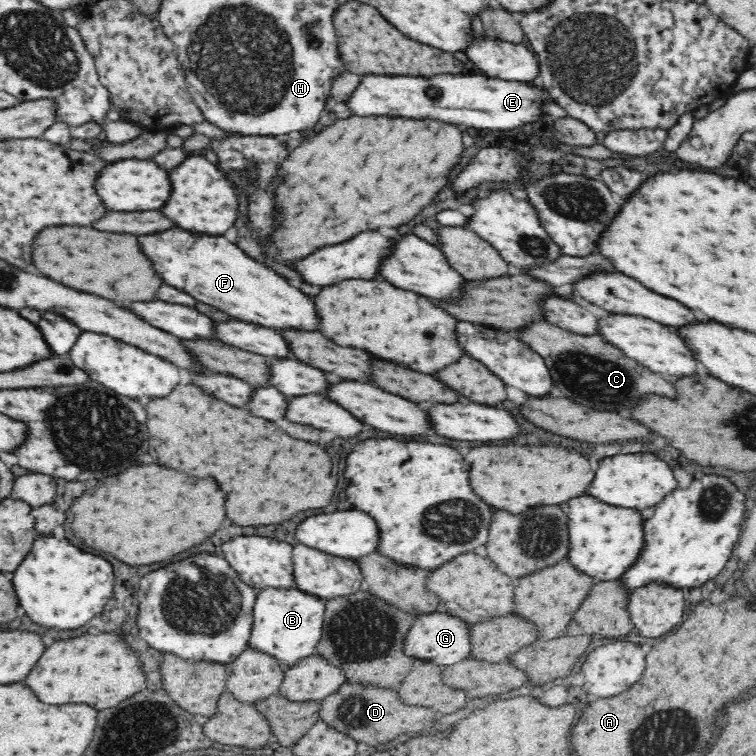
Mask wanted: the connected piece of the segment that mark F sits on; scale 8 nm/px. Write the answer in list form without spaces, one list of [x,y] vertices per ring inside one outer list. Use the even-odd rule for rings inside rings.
[[[172,228],[168,232],[144,236],[144,252],[148,252],[152,260],[156,260],[156,268],[160,268],[160,274],[168,284],[192,294],[200,302],[206,302],[236,316],[238,320],[264,324],[268,328],[300,326],[298,330],[306,332],[314,332],[320,326],[320,314],[312,296],[308,296],[300,288],[290,286],[288,280],[282,278],[278,272],[252,260],[236,244],[228,242],[222,236],[216,238],[198,234],[196,238],[194,232]],[[212,250],[216,260],[208,260],[208,264],[204,266],[200,252],[208,252],[210,256]]]

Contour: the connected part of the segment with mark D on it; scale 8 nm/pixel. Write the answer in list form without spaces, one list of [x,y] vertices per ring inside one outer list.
[[[342,684],[334,694],[320,702],[319,714],[320,720],[326,724],[332,724],[336,730],[348,734],[358,742],[366,742],[370,747],[390,742],[406,730],[428,730],[434,722],[434,716],[428,708],[404,706],[398,700],[396,692],[382,688],[364,688],[360,684]]]

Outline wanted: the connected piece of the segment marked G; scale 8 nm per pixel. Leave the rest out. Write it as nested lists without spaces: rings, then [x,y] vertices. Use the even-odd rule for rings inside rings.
[[[426,614],[420,616],[412,628],[408,628],[404,636],[404,654],[420,660],[428,660],[428,663],[435,664],[438,667],[447,667],[469,656],[470,644],[468,644],[468,626],[448,614]]]

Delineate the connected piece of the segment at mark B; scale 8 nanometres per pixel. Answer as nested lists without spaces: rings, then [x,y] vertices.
[[[264,588],[256,596],[254,604],[250,646],[272,654],[284,668],[293,667],[298,660],[316,654],[316,644],[322,636],[324,604],[326,600],[320,600],[318,596],[308,596],[300,590]]]

